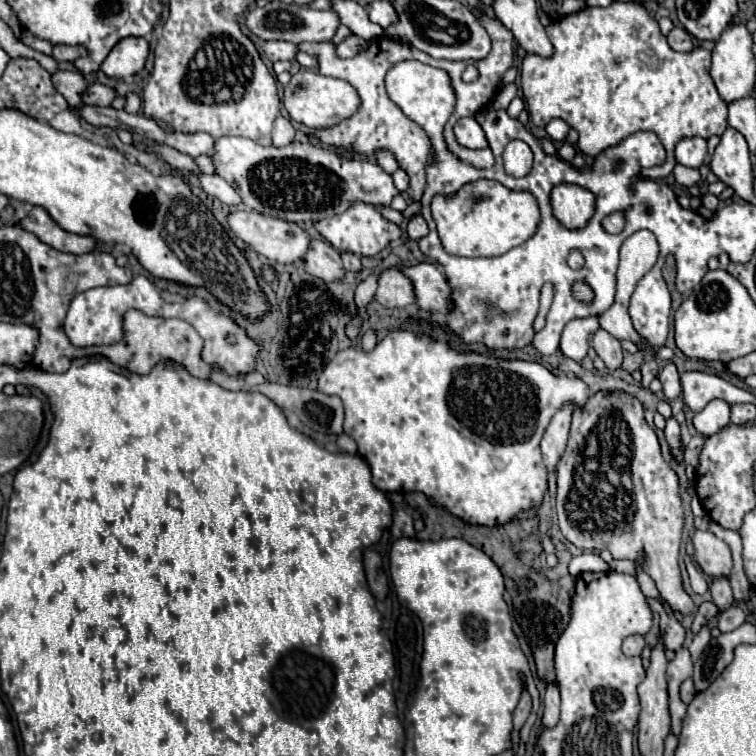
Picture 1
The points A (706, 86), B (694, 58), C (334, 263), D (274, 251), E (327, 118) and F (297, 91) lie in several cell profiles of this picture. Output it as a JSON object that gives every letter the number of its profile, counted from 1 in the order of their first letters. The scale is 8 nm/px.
{"A":1,"B":1,"C":2,"D":3,"E":4,"F":4}

